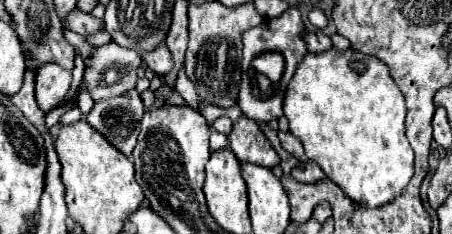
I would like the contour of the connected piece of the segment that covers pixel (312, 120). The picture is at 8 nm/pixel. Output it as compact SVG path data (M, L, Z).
M328 50L310 54L300 62L284 100L284 116L290 122L290 132L304 144L306 156L314 160L324 174L336 182L352 200L364 208L380 208L402 196L414 176L414 152L404 134L406 100L390 76L388 66L376 56L356 50Z

